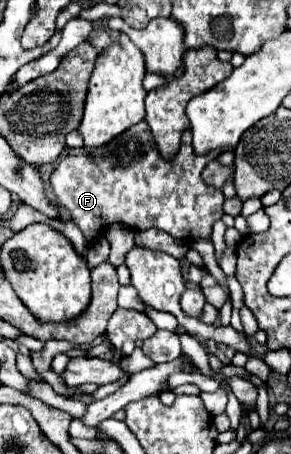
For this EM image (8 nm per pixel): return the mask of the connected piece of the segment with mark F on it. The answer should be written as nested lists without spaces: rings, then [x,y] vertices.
[[[145,121],[133,125],[127,129],[127,133],[121,133],[115,137],[113,143],[103,145],[101,149],[93,149],[93,153],[85,153],[83,147],[71,149],[69,155],[57,165],[57,169],[51,173],[51,189],[55,193],[55,205],[65,209],[71,217],[71,221],[83,231],[87,243],[93,243],[97,237],[103,235],[103,231],[109,225],[125,225],[133,231],[145,231],[145,229],[163,229],[173,237],[179,237],[183,241],[195,241],[195,239],[209,239],[211,227],[215,221],[223,215],[223,193],[205,185],[201,179],[201,169],[213,161],[221,151],[213,151],[209,155],[195,155],[191,147],[189,131],[183,133],[181,149],[173,159],[165,159],[151,135],[151,129]]]

